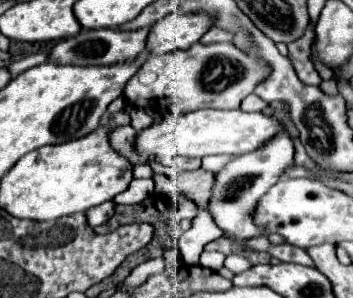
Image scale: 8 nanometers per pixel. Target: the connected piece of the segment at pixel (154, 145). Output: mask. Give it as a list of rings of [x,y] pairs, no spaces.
[[[196,110],[178,116],[166,116],[162,122],[152,124],[150,128],[138,132],[136,146],[142,154],[158,158],[158,162],[167,166],[172,156],[190,156],[204,158],[210,154],[246,154],[258,150],[272,138],[282,132],[280,122],[274,116],[266,116],[262,112],[248,114],[242,110]]]

